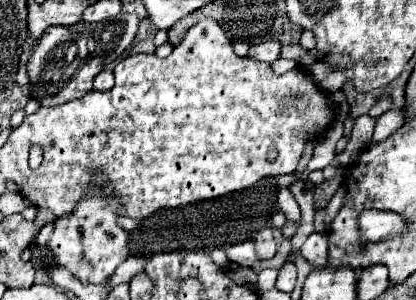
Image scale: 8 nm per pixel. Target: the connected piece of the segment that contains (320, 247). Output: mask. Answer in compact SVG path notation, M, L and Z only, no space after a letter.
M313 234L301 246L301 254L305 258L315 258L323 266L327 264L327 252L329 252L329 238L327 238L327 234Z

